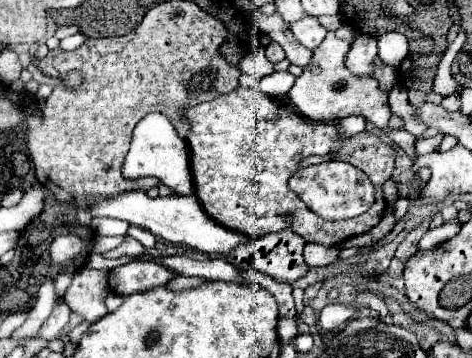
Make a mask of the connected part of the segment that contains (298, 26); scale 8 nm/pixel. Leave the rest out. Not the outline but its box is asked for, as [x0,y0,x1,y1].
[288,17,326,49]

